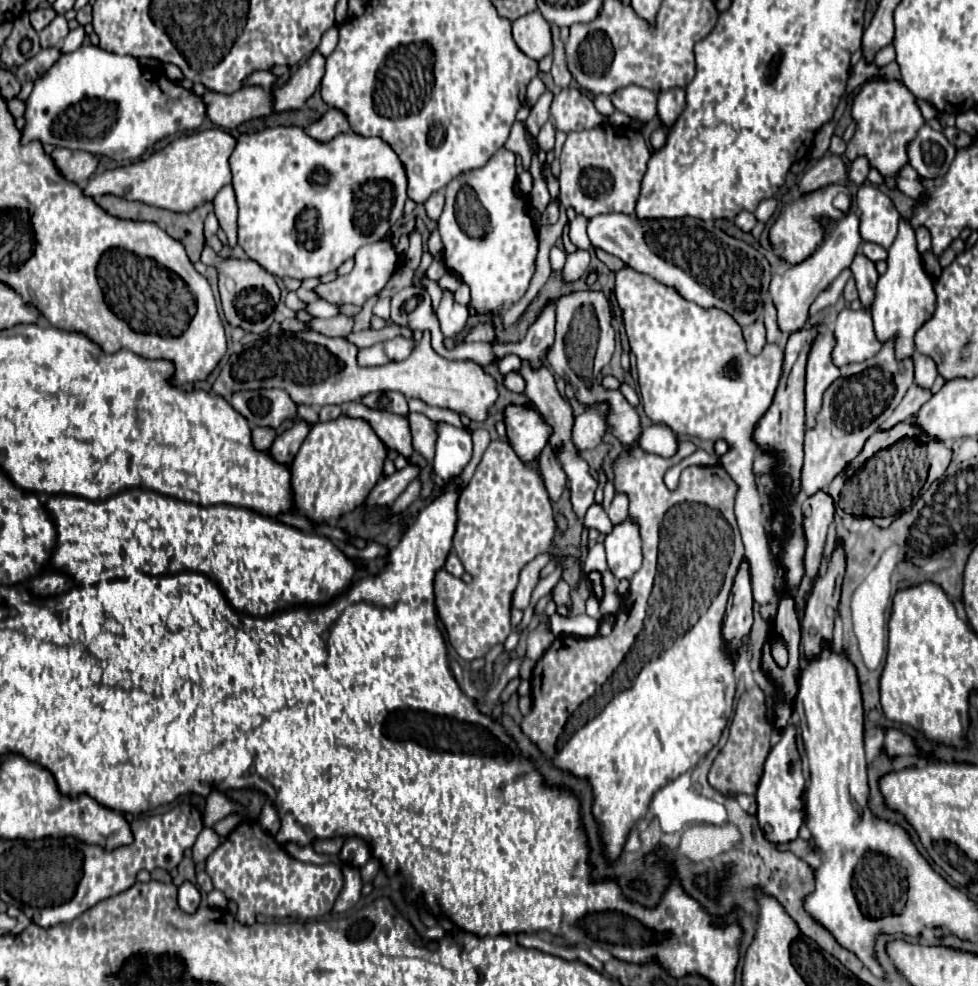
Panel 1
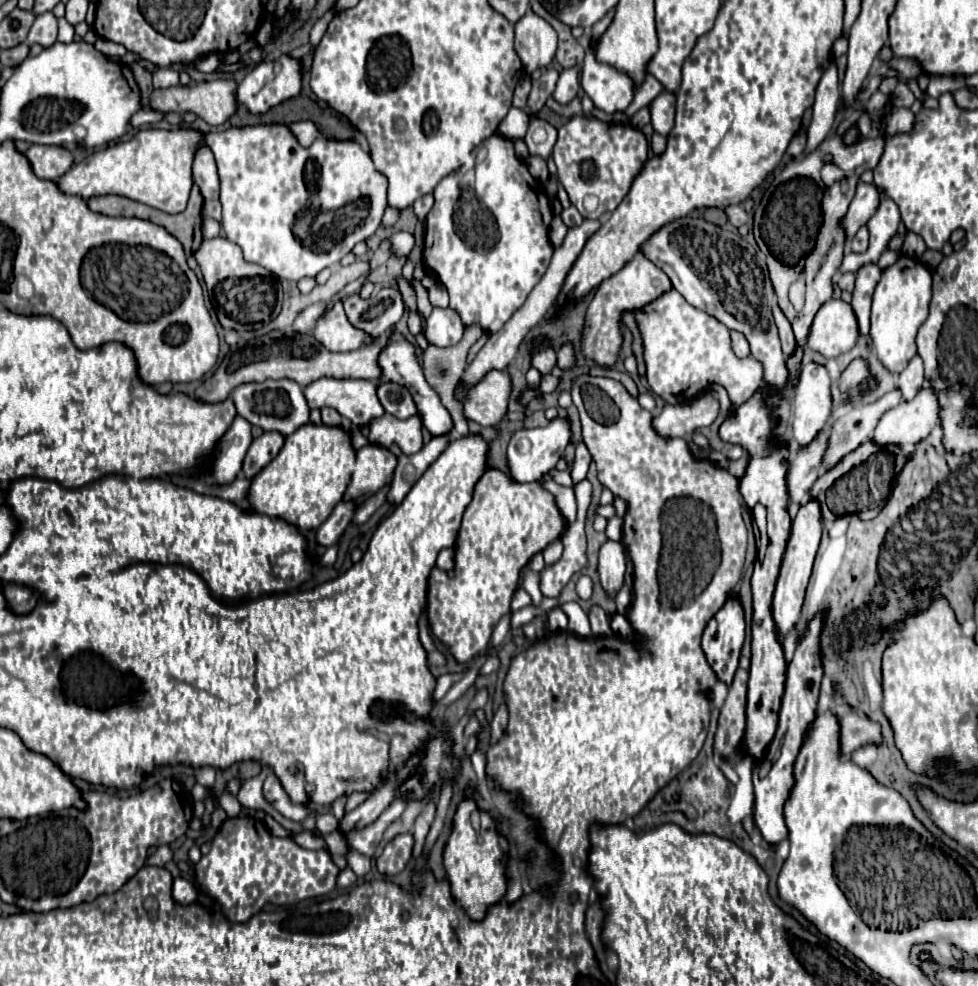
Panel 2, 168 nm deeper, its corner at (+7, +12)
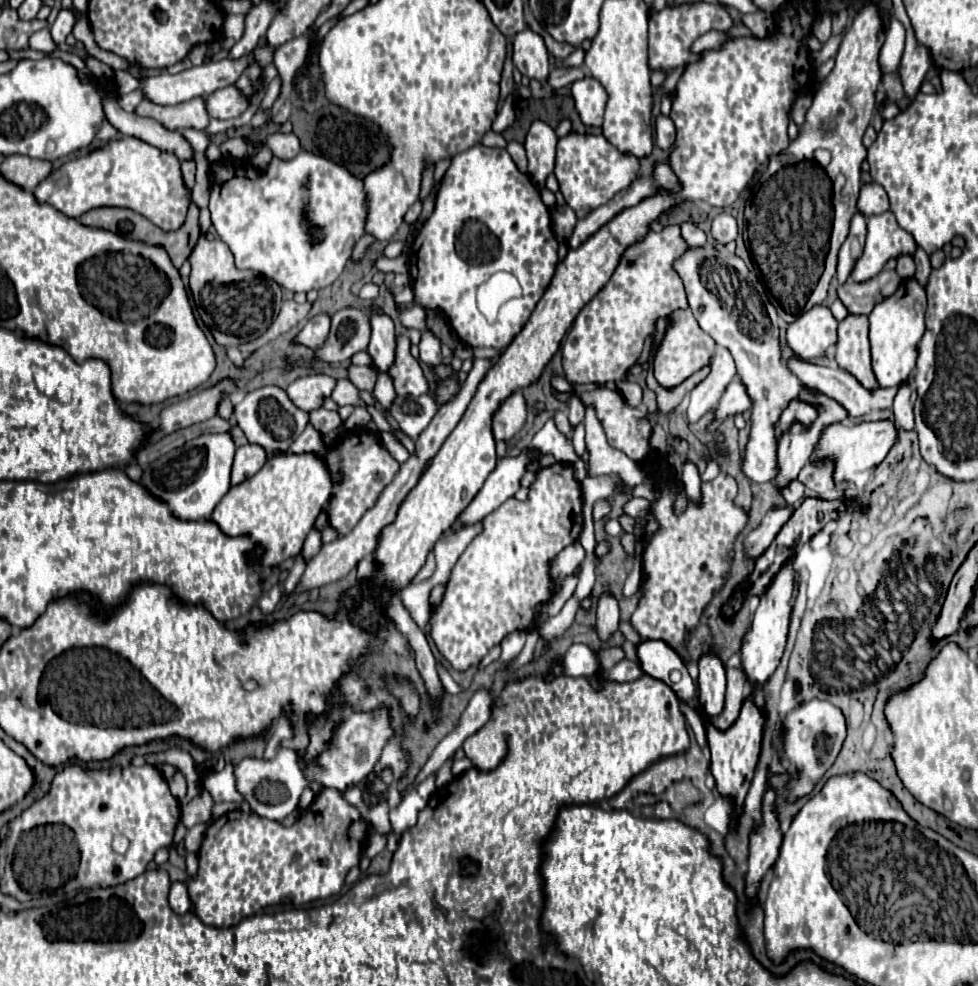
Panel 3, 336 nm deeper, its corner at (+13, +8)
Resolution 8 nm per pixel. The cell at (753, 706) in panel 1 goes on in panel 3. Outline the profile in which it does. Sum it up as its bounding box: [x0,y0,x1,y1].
[712,668,750,730]

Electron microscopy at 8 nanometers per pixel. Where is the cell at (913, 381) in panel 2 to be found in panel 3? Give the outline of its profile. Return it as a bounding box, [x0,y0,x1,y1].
[894,378,914,430]

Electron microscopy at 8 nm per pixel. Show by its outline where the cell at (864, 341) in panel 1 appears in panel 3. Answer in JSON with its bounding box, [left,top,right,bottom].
[786,306,838,358]

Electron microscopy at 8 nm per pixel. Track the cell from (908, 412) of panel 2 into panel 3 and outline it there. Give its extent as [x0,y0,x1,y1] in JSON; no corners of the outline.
[812,420,896,487]

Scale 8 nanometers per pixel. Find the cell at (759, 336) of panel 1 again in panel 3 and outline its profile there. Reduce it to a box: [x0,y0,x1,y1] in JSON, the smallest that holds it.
[686,348,736,424]

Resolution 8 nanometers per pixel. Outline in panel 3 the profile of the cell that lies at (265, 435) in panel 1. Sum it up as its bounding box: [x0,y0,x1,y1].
[140,434,236,520]

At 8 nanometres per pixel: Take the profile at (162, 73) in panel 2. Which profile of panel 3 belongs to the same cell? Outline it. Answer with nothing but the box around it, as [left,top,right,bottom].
[118,90,144,112]

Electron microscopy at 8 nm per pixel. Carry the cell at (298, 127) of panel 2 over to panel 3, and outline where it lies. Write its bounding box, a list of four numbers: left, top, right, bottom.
[264,134,302,160]

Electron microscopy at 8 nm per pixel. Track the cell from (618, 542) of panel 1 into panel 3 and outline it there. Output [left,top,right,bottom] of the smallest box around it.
[596,594,618,642]

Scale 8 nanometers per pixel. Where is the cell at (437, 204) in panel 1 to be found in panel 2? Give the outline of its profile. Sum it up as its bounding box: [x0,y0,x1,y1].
[414,194,434,220]

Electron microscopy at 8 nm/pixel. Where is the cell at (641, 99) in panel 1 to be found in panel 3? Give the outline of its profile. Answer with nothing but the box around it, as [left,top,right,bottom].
[572,76,608,126]

